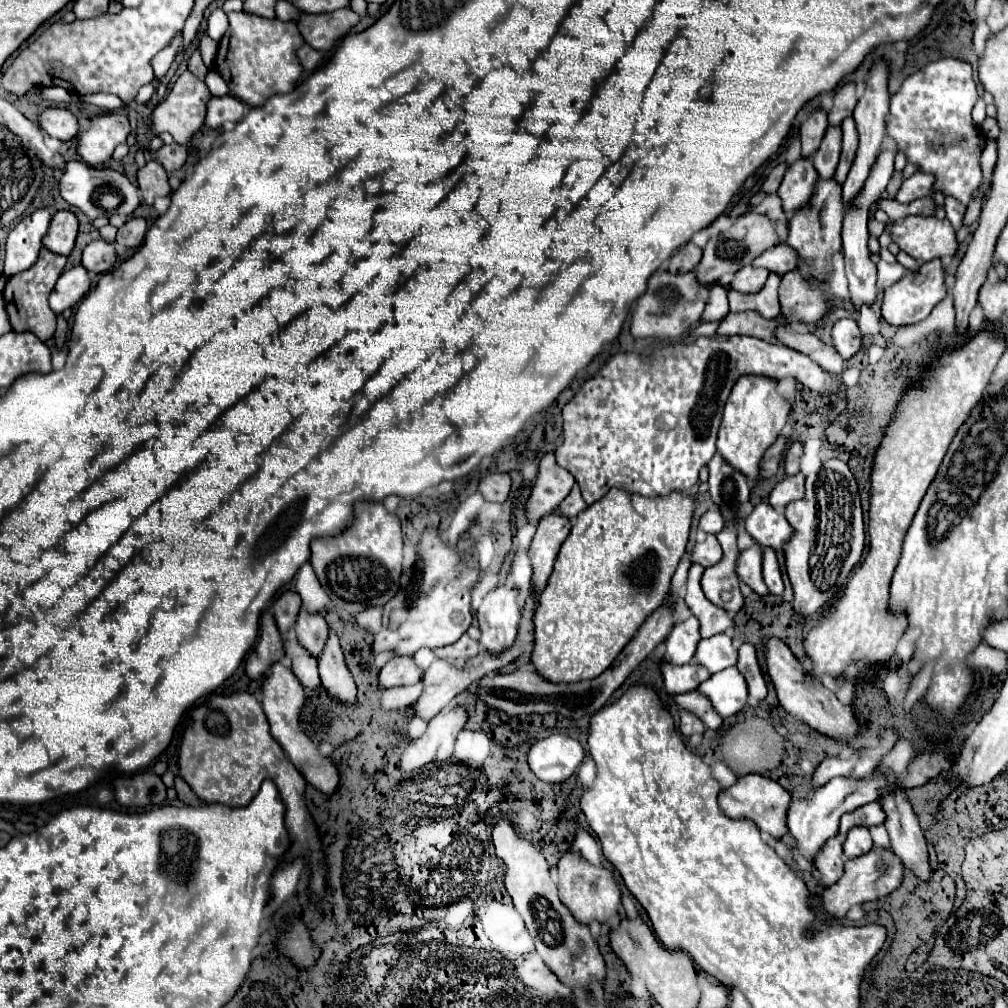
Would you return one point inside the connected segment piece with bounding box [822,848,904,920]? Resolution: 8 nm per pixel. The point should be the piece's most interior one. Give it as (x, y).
(862, 881)

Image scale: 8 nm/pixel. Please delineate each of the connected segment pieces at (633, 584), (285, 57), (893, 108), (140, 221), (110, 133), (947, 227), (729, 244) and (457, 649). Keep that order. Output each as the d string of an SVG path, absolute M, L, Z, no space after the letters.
M610 488L604 498L600 498L596 504L588 506L576 516L574 526L570 518L556 512L544 516L538 522L538 530L528 550L528 556L532 560L532 588L536 594L544 590L540 594L540 602L534 614L536 642L532 650L532 664L538 674L552 682L580 682L600 676L614 662L614 658L634 636L636 628L650 616L652 610L656 610L666 600L672 574L686 550L692 514L692 494L670 492L666 496L648 498L626 490Z
M230 12L228 20L230 28L218 44L214 68L230 84L230 92L250 106L264 104L276 92L292 92L292 86L302 74L294 50L304 44L296 22L268 20L248 12Z
M942 58L904 80L900 90L890 98L890 120L886 122L888 136L892 136L898 142L898 148L906 152L908 160L916 162L922 168L922 172L936 174L934 190L942 190L944 196L954 196L962 204L970 202L972 192L978 190L982 182L978 144L984 140L984 136L972 122L972 108L976 100L978 90L974 84L970 62L958 58Z
M130 218L124 226L118 228L116 242L126 248L138 248L144 242L146 234L146 220L144 218Z
M126 114L96 116L90 120L88 130L78 134L78 154L88 166L104 164L112 158L114 148L126 140L130 134L130 124Z
M908 216L890 226L892 240L916 260L928 262L932 258L954 256L958 252L956 230L948 218Z
M746 212L726 232L720 232L716 238L708 240L708 244L704 246L704 256L702 256L702 260L700 260L700 264L696 266L696 272L694 272L696 280L698 280L700 286L712 286L724 274L738 272L740 268L748 266L756 256L760 256L764 250L770 250L776 244L778 244L778 234L776 234L774 220L770 220L762 214Z
M464 634L454 644L448 644L444 648L434 648L434 654L446 660L466 660L476 656L476 652L478 652L478 644L472 638L468 638L468 634Z

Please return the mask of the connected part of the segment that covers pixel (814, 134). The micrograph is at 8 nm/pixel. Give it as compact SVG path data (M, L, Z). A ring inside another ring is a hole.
M816 110L806 124L802 124L800 128L800 140L802 140L802 156L810 158L816 148L820 148L820 142L826 134L828 128L828 120L826 120L826 112Z

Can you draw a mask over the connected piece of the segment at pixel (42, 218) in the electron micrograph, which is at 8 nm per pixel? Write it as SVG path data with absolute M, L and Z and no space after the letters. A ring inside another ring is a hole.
M36 210L34 214L28 216L28 220L22 220L8 236L6 240L6 260L4 260L4 276L10 278L18 272L24 272L24 268L30 268L36 262L36 256L42 248L42 238L48 232L50 226L50 218L52 214L48 210Z

